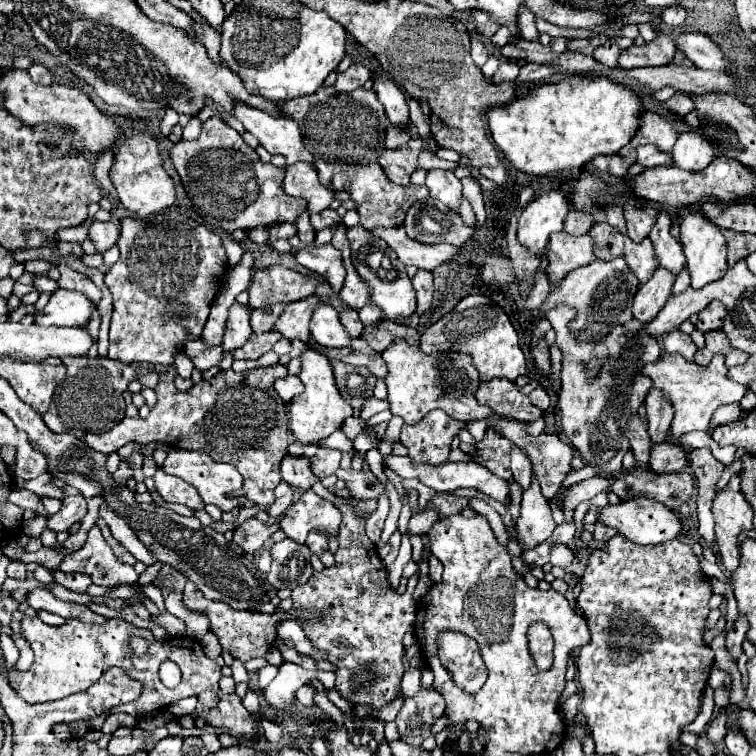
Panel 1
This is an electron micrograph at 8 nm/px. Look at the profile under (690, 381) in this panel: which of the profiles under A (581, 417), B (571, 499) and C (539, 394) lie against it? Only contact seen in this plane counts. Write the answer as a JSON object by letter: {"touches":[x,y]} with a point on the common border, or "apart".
{"A":{"touches":[648,363]},"B":"apart","C":"apart"}

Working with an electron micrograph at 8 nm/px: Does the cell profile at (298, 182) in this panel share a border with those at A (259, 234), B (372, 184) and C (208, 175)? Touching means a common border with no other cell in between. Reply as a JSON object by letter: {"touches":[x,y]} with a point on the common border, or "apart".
{"A":"apart","B":{"touches":[319,180]},"C":{"touches":[292,195]}}

